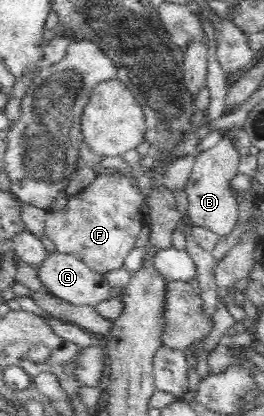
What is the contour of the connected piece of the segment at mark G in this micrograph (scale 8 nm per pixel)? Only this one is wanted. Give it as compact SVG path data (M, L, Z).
M66 252L48 254L36 270L50 294L73 305L96 307L101 301L107 301L112 297L112 286L106 279L106 275L92 271L82 259L73 254Z

